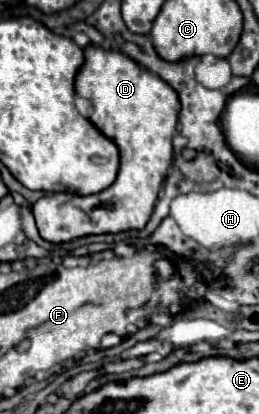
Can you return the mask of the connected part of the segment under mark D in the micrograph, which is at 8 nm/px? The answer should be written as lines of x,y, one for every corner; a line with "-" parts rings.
86,46
84,66
76,76
76,94
92,102
90,122
118,146
120,170
116,182
94,196
46,194
32,204
36,228
50,244
64,244
92,234
142,230
174,160
172,140
178,134
180,100
160,76
150,74
122,52

